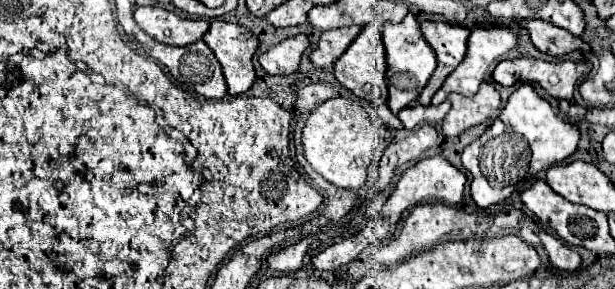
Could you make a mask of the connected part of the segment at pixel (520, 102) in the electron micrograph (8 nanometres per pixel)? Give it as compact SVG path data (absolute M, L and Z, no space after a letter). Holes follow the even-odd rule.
M519 86L509 96L509 102L501 110L499 118L461 154L463 168L467 168L473 176L471 196L475 204L479 208L489 208L497 204L497 196L501 190L505 190L505 198L509 198L517 188L523 188L527 174L529 182L533 182L541 170L547 170L569 158L577 150L577 144L579 130L557 116L551 110L549 102L543 100L533 90L533 86ZM489 194L493 194L493 198L489 198Z

